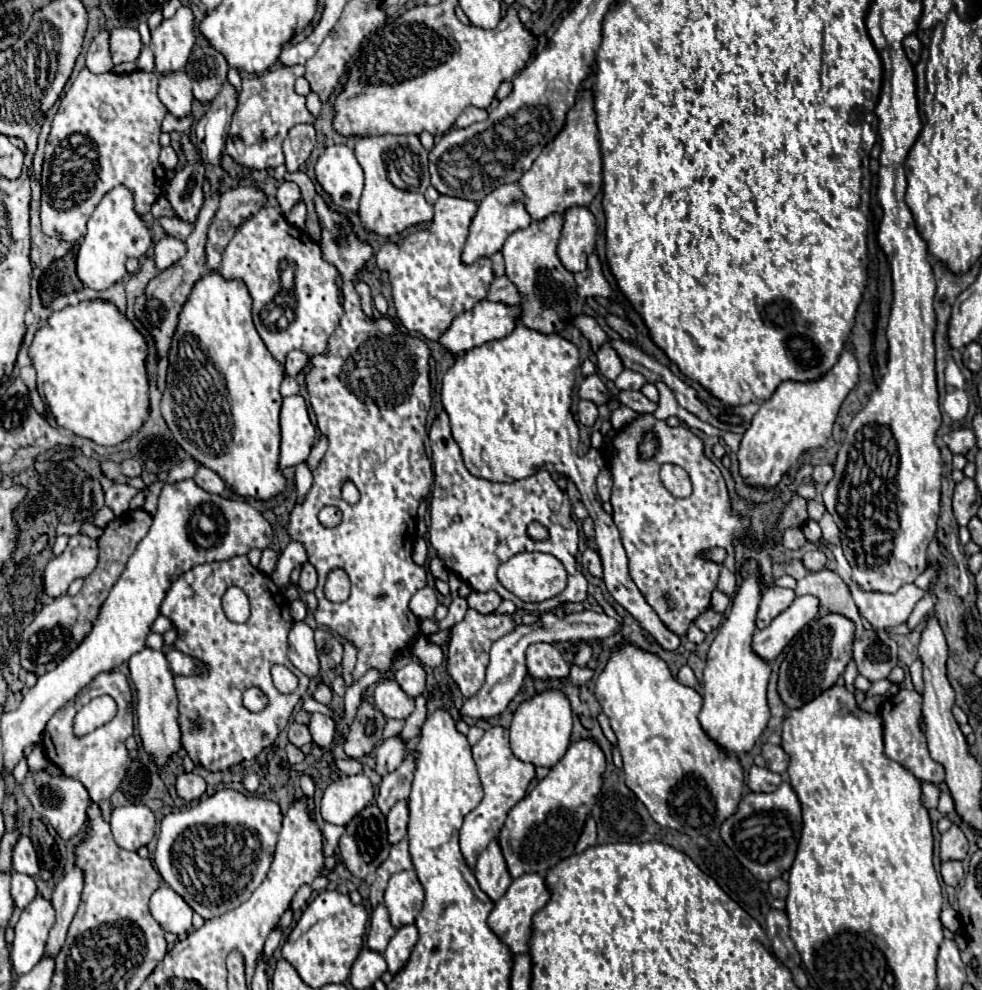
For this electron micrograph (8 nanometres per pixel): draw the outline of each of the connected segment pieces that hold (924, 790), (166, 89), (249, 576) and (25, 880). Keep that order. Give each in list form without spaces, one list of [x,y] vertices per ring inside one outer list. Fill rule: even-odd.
[[[923,783],[921,785],[921,803],[923,803],[923,807],[935,809],[937,801],[939,801],[939,795],[941,795],[941,791],[939,791],[937,785],[933,785],[933,783]]]
[[[171,73],[171,77],[161,77],[159,99],[173,117],[177,119],[187,117],[191,113],[191,103],[193,103],[189,77],[185,73]]]
[[[233,557],[231,561],[219,561],[219,563],[207,563],[207,565],[197,565],[189,571],[185,571],[177,581],[171,583],[171,587],[165,593],[165,599],[159,609],[171,625],[177,629],[177,641],[173,643],[175,649],[181,653],[187,653],[191,657],[197,657],[207,665],[207,675],[197,675],[197,677],[175,677],[175,689],[179,697],[179,723],[181,723],[181,743],[183,749],[187,749],[189,757],[207,771],[225,771],[227,767],[243,761],[243,759],[257,759],[265,747],[269,747],[279,731],[287,725],[293,707],[299,703],[299,699],[305,695],[309,687],[309,677],[297,671],[291,661],[287,659],[287,635],[291,631],[293,619],[289,615],[289,601],[285,593],[273,583],[273,579],[265,573],[261,573],[257,567],[249,563],[247,557]],[[229,585],[241,587],[249,601],[251,601],[251,617],[245,623],[233,623],[225,617],[223,607],[221,607],[221,597],[227,591]],[[277,663],[285,663],[297,677],[299,677],[299,687],[283,695],[275,689],[271,681],[271,667]],[[249,687],[257,687],[263,691],[267,697],[267,707],[259,713],[251,713],[243,705],[243,693]],[[193,721],[199,721],[199,727],[193,727]]]
[[[11,873],[11,897],[13,897],[13,903],[15,907],[23,909],[27,907],[37,895],[37,885],[31,877],[23,875],[23,873]]]

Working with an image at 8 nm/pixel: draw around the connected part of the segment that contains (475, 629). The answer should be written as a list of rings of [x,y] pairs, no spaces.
[[[467,609],[463,621],[451,627],[451,637],[447,645],[447,669],[451,679],[459,685],[463,697],[473,697],[485,681],[489,664],[489,647],[499,637],[511,633],[515,629],[515,621],[511,615],[483,615],[475,609]]]

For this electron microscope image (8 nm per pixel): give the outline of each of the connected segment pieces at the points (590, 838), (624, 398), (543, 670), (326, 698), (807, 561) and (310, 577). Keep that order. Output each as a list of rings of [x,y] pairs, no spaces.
[[[587,817],[587,823],[585,823],[585,827],[583,827],[583,833],[581,833],[575,849],[577,849],[577,853],[581,853],[583,849],[587,849],[587,847],[591,847],[591,845],[595,845],[595,843],[597,843],[595,821],[593,821],[593,817]]]
[[[619,391],[617,401],[625,407],[631,407],[637,413],[653,413],[657,409],[657,405],[649,401],[641,391]]]
[[[533,643],[527,649],[527,669],[535,679],[545,677],[567,677],[569,663],[561,657],[561,653],[551,643]]]
[[[317,683],[317,689],[313,691],[313,699],[329,707],[329,705],[331,705],[331,699],[333,699],[331,687],[329,687],[329,685],[325,685],[325,683]]]
[[[815,549],[815,551],[807,551],[801,561],[803,561],[803,567],[805,567],[807,571],[819,571],[819,569],[825,567],[827,557],[825,557],[821,551]]]
[[[307,561],[301,565],[301,575],[299,575],[299,587],[307,593],[307,591],[313,591],[317,585],[317,571],[315,567]]]

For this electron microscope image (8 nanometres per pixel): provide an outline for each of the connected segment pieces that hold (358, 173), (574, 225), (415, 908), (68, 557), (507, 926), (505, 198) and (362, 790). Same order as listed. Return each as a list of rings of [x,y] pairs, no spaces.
[[[343,143],[327,147],[317,159],[315,175],[321,187],[333,197],[339,207],[357,211],[363,191],[363,169],[357,163],[351,147]]]
[[[571,207],[565,213],[565,225],[557,247],[559,259],[567,271],[577,273],[587,267],[587,257],[595,251],[597,223],[587,207]]]
[[[413,869],[395,873],[385,889],[385,907],[389,911],[391,925],[399,929],[403,925],[415,923],[423,907],[423,897],[425,891]]]
[[[73,535],[69,539],[67,549],[63,555],[51,559],[45,567],[43,575],[43,585],[45,593],[49,597],[59,597],[67,593],[67,587],[71,585],[73,579],[77,577],[87,577],[95,565],[97,565],[97,539],[91,541],[91,537],[79,537]]]
[[[527,873],[519,879],[513,879],[513,883],[509,885],[507,893],[495,903],[493,911],[489,913],[489,927],[493,929],[493,933],[511,949],[513,955],[519,953],[527,953],[529,945],[529,937],[531,937],[531,917],[549,901],[549,889],[545,885],[545,879],[537,873]]]
[[[505,183],[499,185],[497,189],[493,189],[481,203],[479,203],[479,211],[471,221],[469,227],[469,237],[465,243],[465,251],[463,251],[463,261],[465,263],[473,263],[479,257],[487,255],[491,257],[495,251],[499,251],[505,243],[505,239],[515,231],[515,229],[523,229],[531,223],[531,215],[525,209],[525,195],[519,187],[519,183]]]
[[[363,773],[341,775],[325,787],[319,813],[333,825],[345,825],[351,821],[351,817],[355,817],[355,813],[363,811],[373,801],[373,797],[373,785]]]

